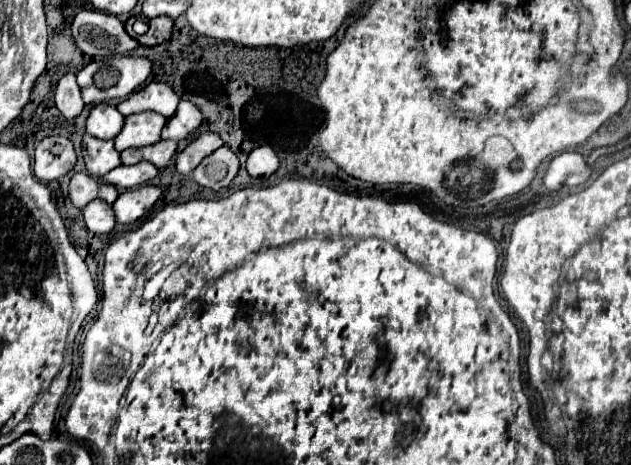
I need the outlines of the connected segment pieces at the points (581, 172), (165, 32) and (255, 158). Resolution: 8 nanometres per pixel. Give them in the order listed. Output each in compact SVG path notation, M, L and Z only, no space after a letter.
M566 151L566 153L560 153L550 159L546 173L542 177L542 183L552 191L556 191L564 185L568 185L568 187L582 185L590 177L590 171L592 169L586 165L586 159L580 153Z
M156 17L148 25L150 25L148 31L144 35L136 37L136 41L140 45L158 45L158 43L166 41L170 37L170 33L172 33L174 21L170 17Z
M260 145L250 151L246 171L250 177L268 177L278 169L278 157L270 145Z

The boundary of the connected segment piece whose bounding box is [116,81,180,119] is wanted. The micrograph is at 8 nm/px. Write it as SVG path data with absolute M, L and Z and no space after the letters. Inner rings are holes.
M152 81L146 87L128 95L124 101L120 101L116 105L116 109L126 117L132 113L156 111L156 113L162 113L164 117L170 119L172 113L176 111L178 101L180 101L180 97L172 91L170 85L160 83L160 81Z

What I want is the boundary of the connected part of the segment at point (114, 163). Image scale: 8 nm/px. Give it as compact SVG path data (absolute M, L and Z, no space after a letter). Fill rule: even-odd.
M88 133L82 137L82 155L92 177L102 177L120 165L120 153L114 149L114 143L96 139Z

